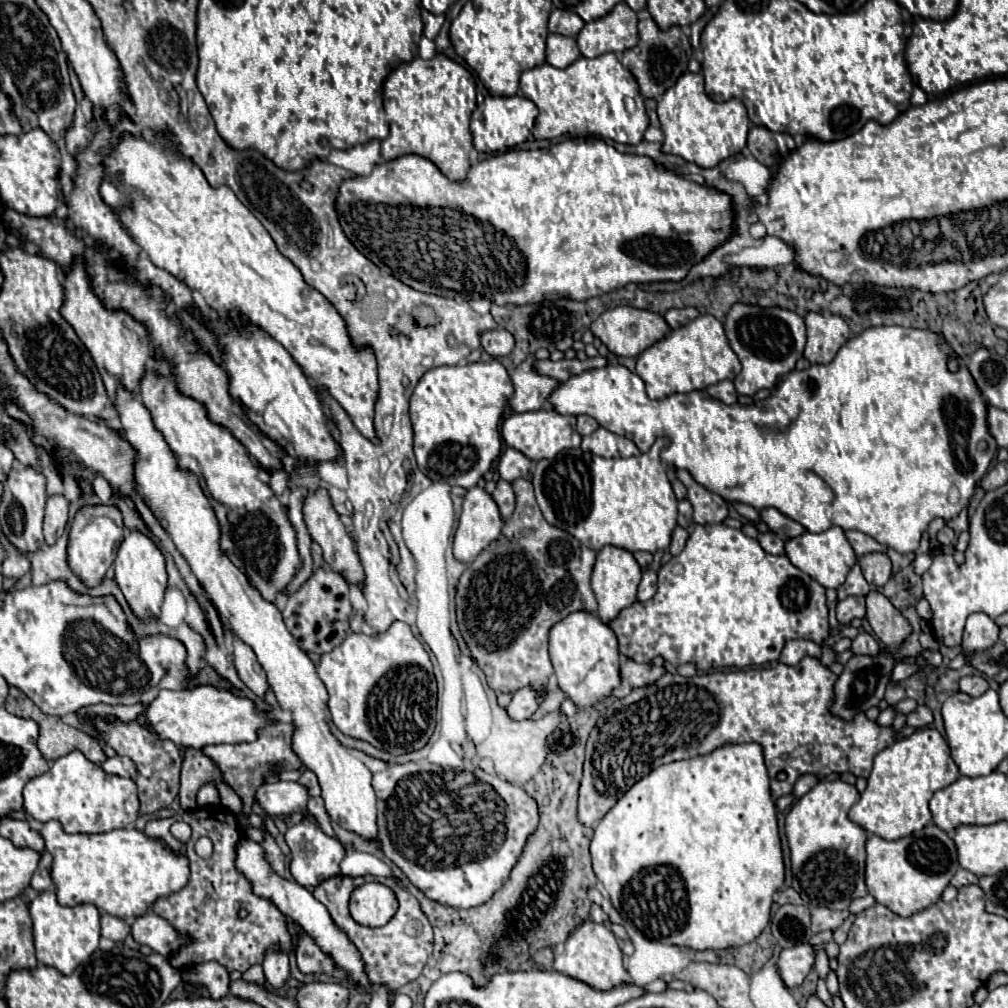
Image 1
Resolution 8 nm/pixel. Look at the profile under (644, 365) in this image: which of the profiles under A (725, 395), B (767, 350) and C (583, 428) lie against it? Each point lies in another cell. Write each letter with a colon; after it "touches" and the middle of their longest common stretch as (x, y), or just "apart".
A: touches (718, 382)
B: touches (732, 350)
C: apart

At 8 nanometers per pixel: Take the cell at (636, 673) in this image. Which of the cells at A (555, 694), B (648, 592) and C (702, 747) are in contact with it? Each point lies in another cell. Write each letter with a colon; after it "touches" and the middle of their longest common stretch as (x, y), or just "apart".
A: apart
B: apart
C: touches (630, 692)

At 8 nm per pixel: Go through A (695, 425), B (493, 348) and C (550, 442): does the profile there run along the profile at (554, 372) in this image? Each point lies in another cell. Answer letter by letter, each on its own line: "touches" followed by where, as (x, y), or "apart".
A: touches (584, 370)
B: apart
C: apart

